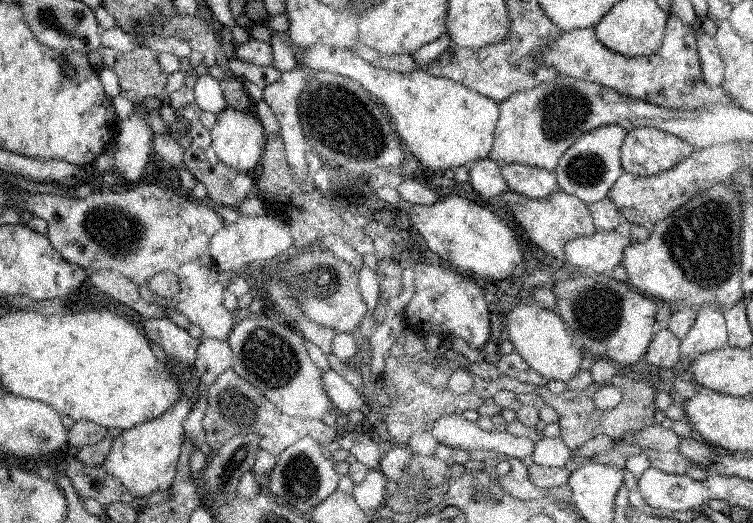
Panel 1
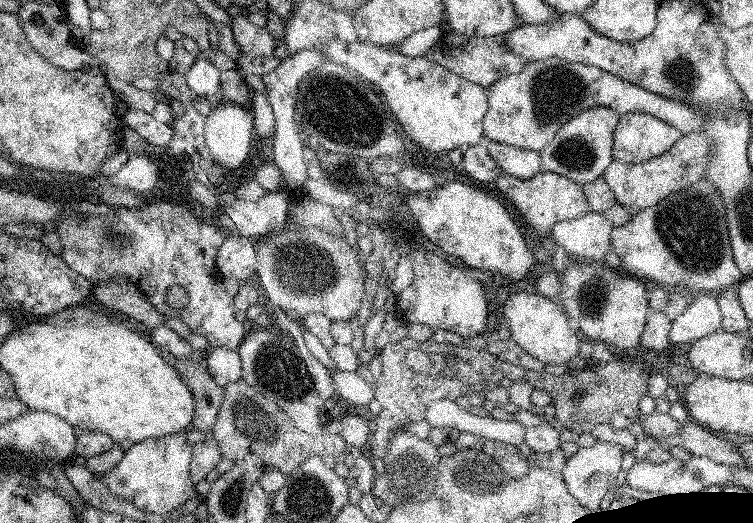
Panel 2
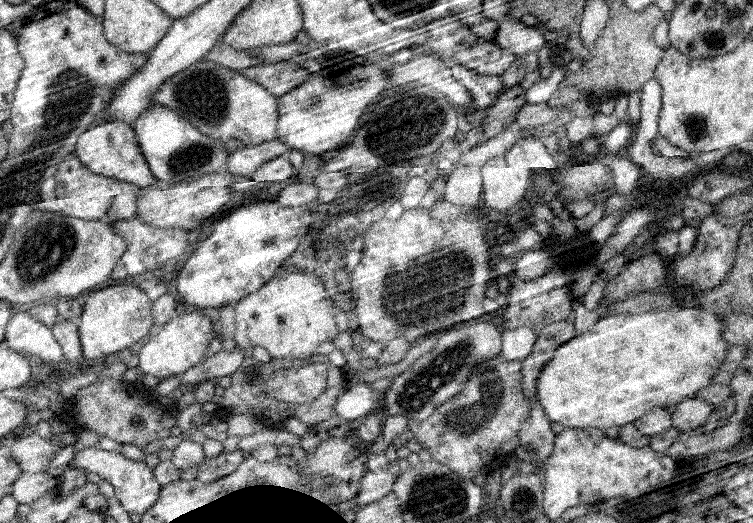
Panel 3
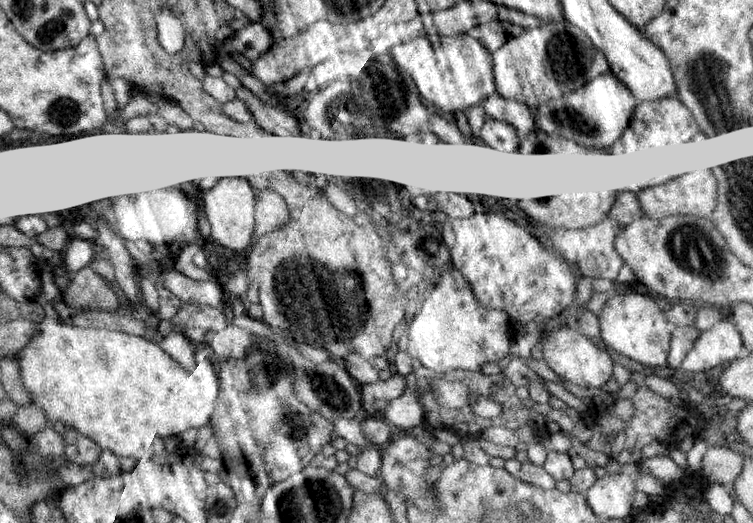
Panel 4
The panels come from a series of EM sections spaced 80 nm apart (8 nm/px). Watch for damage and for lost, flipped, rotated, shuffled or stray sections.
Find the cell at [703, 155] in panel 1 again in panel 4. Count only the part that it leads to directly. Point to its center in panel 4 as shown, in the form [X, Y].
[694, 193]

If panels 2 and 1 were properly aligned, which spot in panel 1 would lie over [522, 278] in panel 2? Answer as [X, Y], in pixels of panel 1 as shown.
[531, 292]

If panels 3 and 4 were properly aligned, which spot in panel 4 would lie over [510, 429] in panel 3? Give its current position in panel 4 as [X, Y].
[235, 432]

